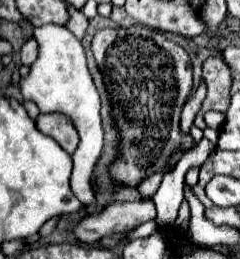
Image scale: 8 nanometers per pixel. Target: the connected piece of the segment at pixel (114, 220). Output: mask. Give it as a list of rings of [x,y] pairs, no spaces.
[[[135,199],[135,201],[115,201],[105,211],[83,217],[75,227],[75,235],[79,243],[97,243],[101,237],[129,233],[141,223],[153,221],[155,207],[151,199]]]

